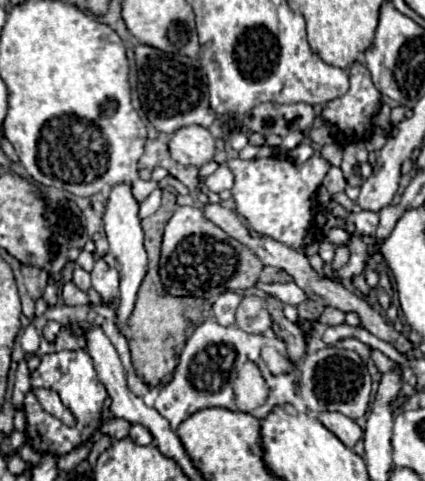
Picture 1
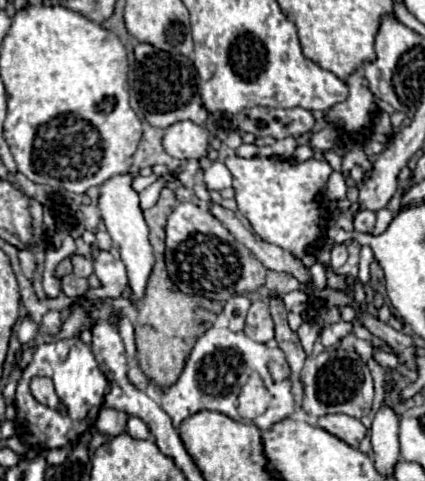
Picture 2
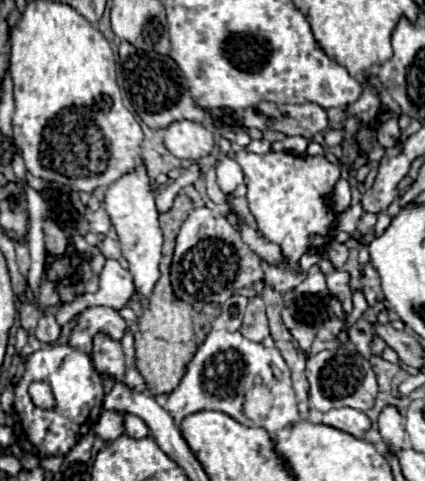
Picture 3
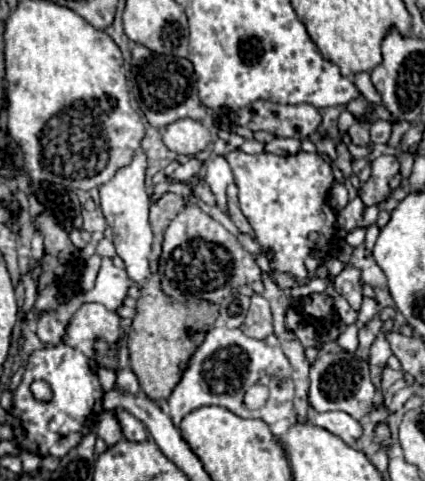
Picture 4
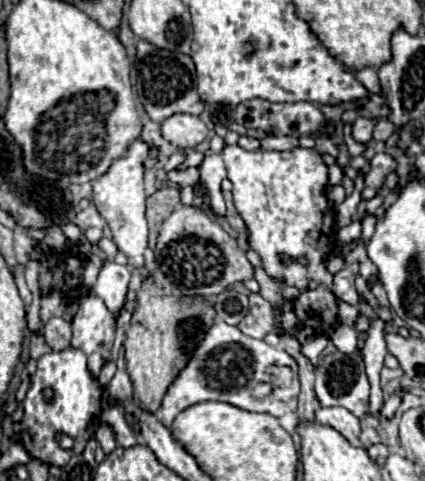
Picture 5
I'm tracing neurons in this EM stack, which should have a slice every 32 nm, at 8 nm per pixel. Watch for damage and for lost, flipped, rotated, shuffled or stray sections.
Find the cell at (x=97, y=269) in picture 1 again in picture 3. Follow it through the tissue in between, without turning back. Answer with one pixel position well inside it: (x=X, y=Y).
(x=117, y=289)

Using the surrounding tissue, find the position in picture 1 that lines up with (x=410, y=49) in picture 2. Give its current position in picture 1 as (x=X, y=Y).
(x=411, y=42)

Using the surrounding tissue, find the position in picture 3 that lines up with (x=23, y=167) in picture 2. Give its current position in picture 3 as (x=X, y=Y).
(x=29, y=162)

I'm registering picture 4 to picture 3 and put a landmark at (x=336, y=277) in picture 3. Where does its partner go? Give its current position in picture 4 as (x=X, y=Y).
(x=342, y=278)

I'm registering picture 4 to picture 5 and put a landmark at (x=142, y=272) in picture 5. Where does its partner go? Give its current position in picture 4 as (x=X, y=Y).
(x=145, y=280)

